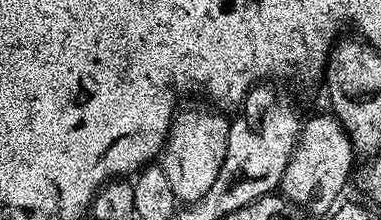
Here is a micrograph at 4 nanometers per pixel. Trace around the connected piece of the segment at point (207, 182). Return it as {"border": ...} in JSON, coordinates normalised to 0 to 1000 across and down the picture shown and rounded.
{"border":[[[570,495],[478,500],[457,523],[457,555],[444,573],[446,614],[420,705],[420,745],[430,782],[441,782],[441,823],[451,832],[451,873],[470,923],[496,927],[525,909],[577,786],[577,745],[588,745],[593,686],[593,609],[604,591],[604,555],[591,514]]]}

